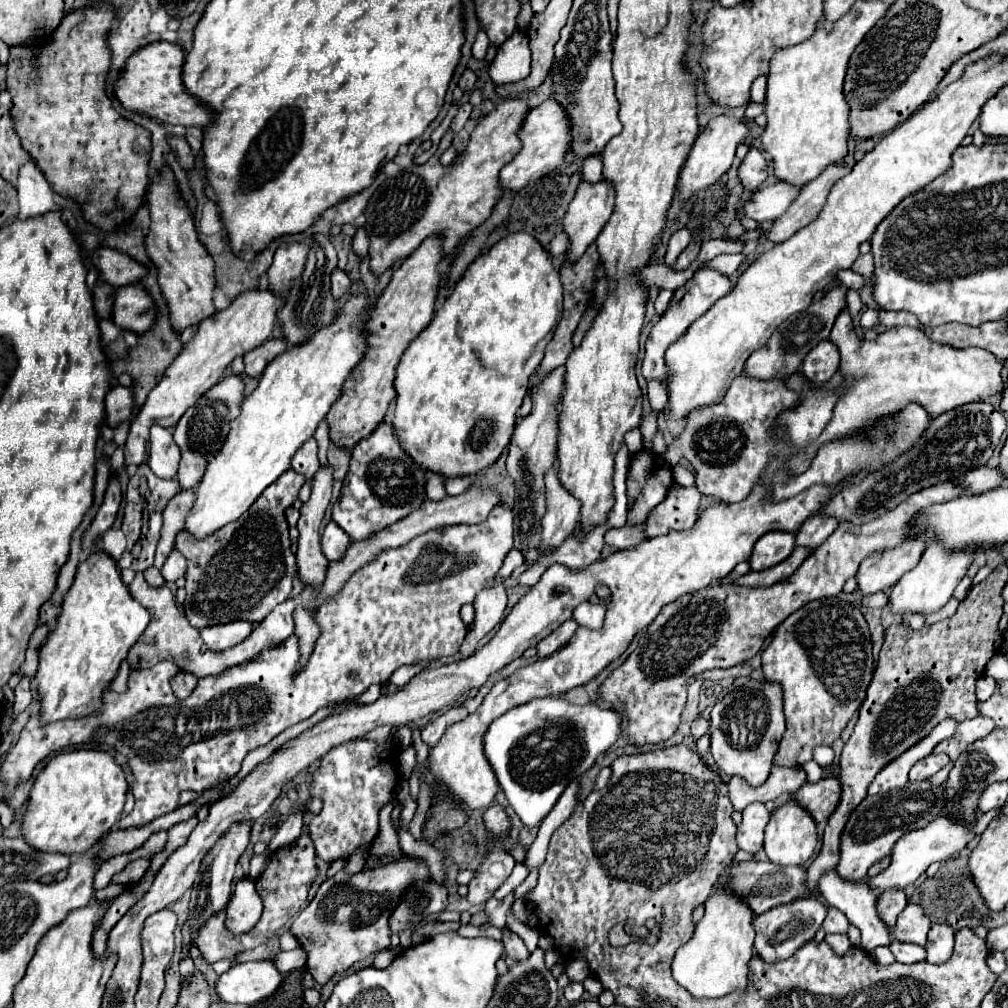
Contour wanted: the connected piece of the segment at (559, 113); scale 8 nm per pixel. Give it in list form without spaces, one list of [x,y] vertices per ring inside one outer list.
[[[548,98],[540,106],[532,108],[520,130],[520,138],[522,138],[522,150],[500,172],[500,184],[504,190],[510,188],[510,190],[518,192],[528,182],[538,180],[544,174],[548,174],[564,164],[566,152],[570,150],[570,140],[572,140],[572,120],[570,120],[570,114],[564,108],[564,104],[560,104],[554,98]]]

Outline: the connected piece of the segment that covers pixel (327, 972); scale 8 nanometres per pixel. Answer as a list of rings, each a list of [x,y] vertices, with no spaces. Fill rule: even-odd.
[[[406,854],[390,862],[378,862],[376,866],[362,868],[356,874],[342,870],[328,878],[290,928],[300,946],[308,952],[306,966],[312,978],[318,984],[326,984],[330,976],[346,972],[370,954],[388,950],[392,936],[388,920],[406,888],[418,880],[432,880],[430,868],[424,858]]]

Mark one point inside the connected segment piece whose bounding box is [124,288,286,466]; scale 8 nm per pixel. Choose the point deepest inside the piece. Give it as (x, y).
(248, 322)

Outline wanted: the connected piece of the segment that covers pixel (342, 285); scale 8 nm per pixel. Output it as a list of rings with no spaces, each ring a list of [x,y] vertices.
[[[336,268],[336,270],[332,272],[332,276],[330,276],[330,282],[332,282],[330,292],[332,292],[332,296],[334,296],[336,300],[340,300],[344,294],[350,292],[350,278],[346,276],[344,270],[338,270],[338,268]]]

